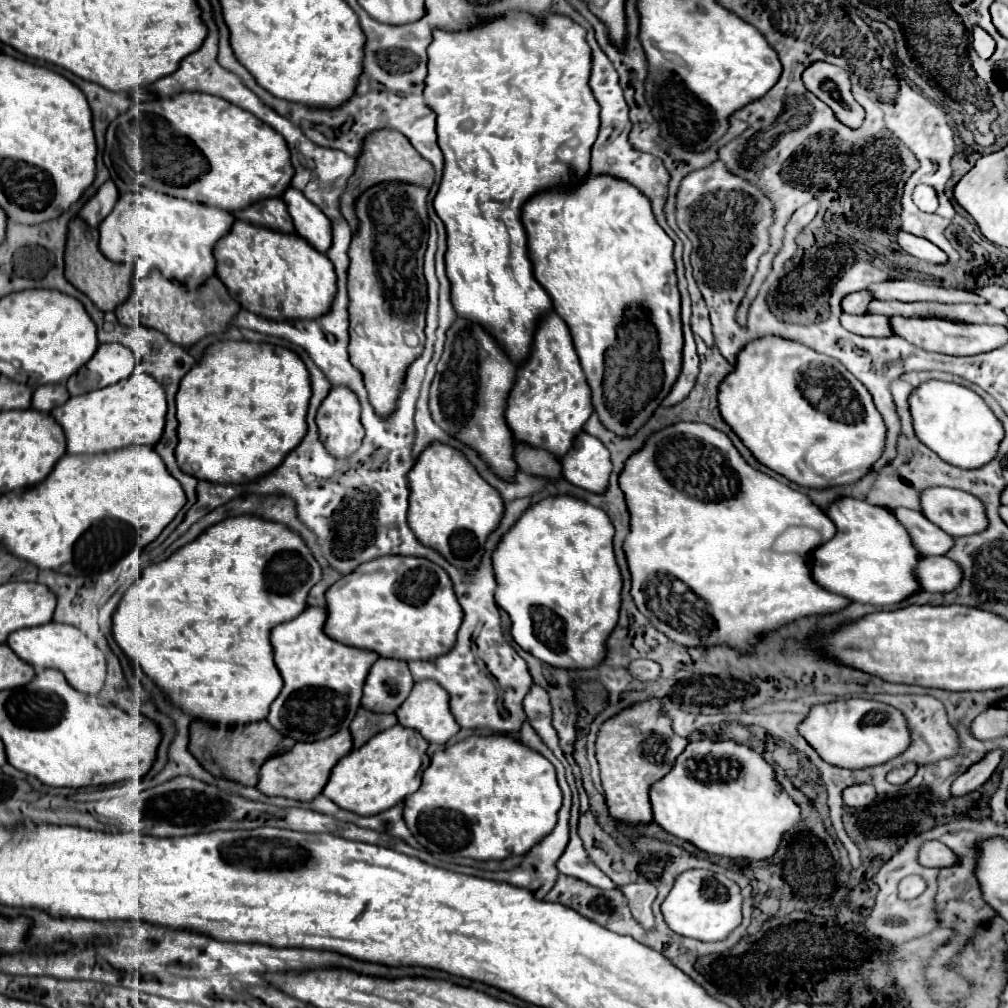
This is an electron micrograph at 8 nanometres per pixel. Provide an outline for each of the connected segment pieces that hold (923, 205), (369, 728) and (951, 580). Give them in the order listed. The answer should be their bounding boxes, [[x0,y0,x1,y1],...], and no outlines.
[[912,186,938,212],[350,708,398,748],[914,556,960,592]]

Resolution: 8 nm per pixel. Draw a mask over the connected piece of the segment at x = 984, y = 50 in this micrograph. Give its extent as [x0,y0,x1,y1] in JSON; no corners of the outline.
[972,26,996,60]

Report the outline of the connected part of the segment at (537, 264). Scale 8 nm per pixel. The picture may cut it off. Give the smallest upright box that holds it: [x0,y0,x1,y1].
[522,172,684,434]

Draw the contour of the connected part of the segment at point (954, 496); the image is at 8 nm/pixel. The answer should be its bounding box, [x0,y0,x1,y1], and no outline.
[920,486,986,536]

